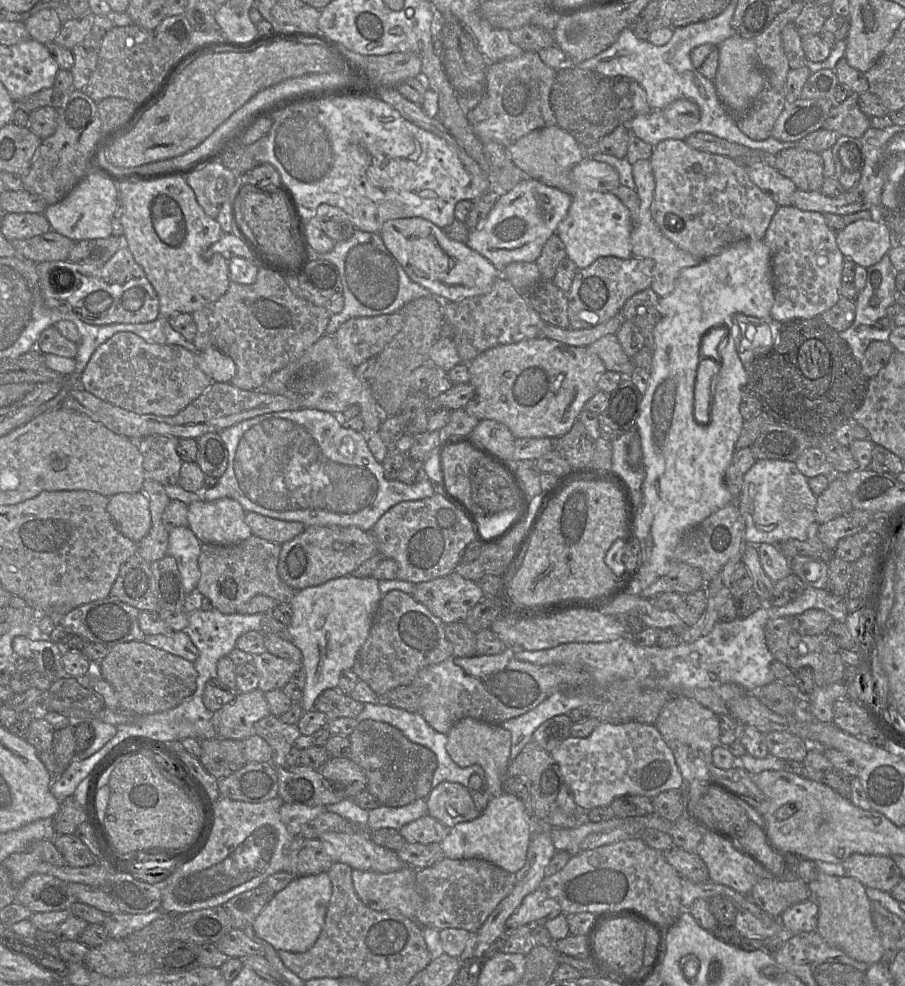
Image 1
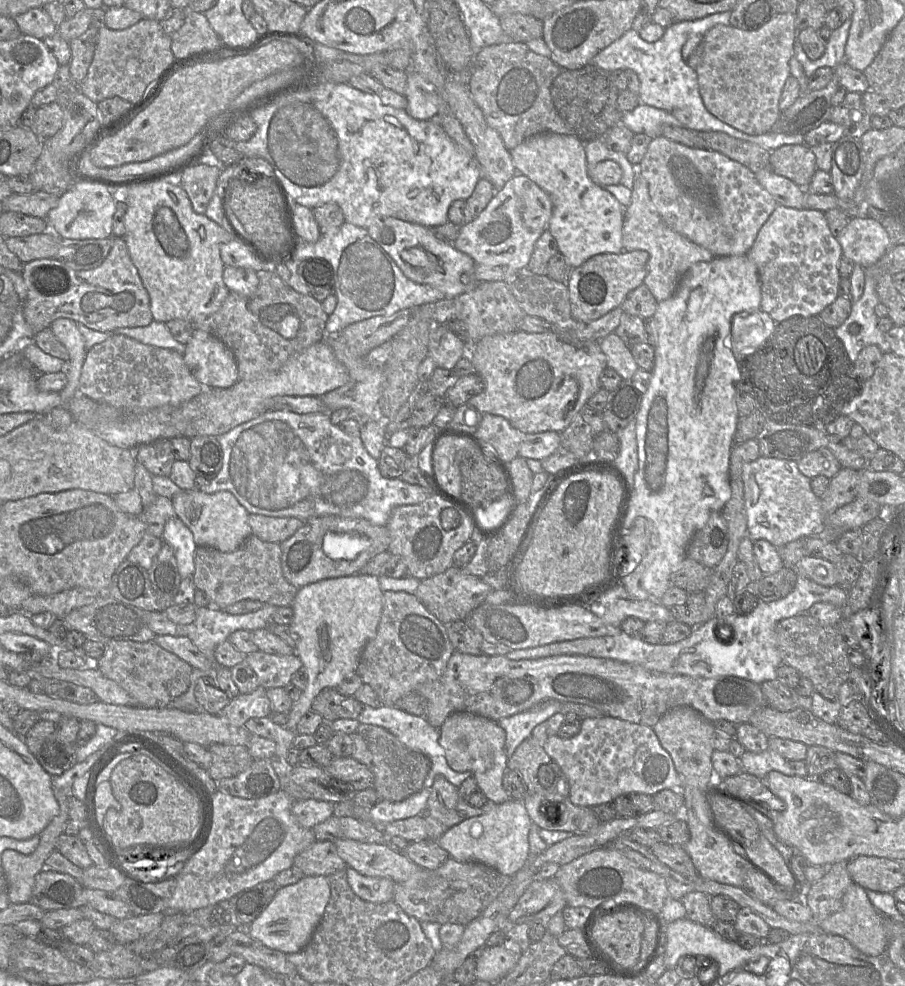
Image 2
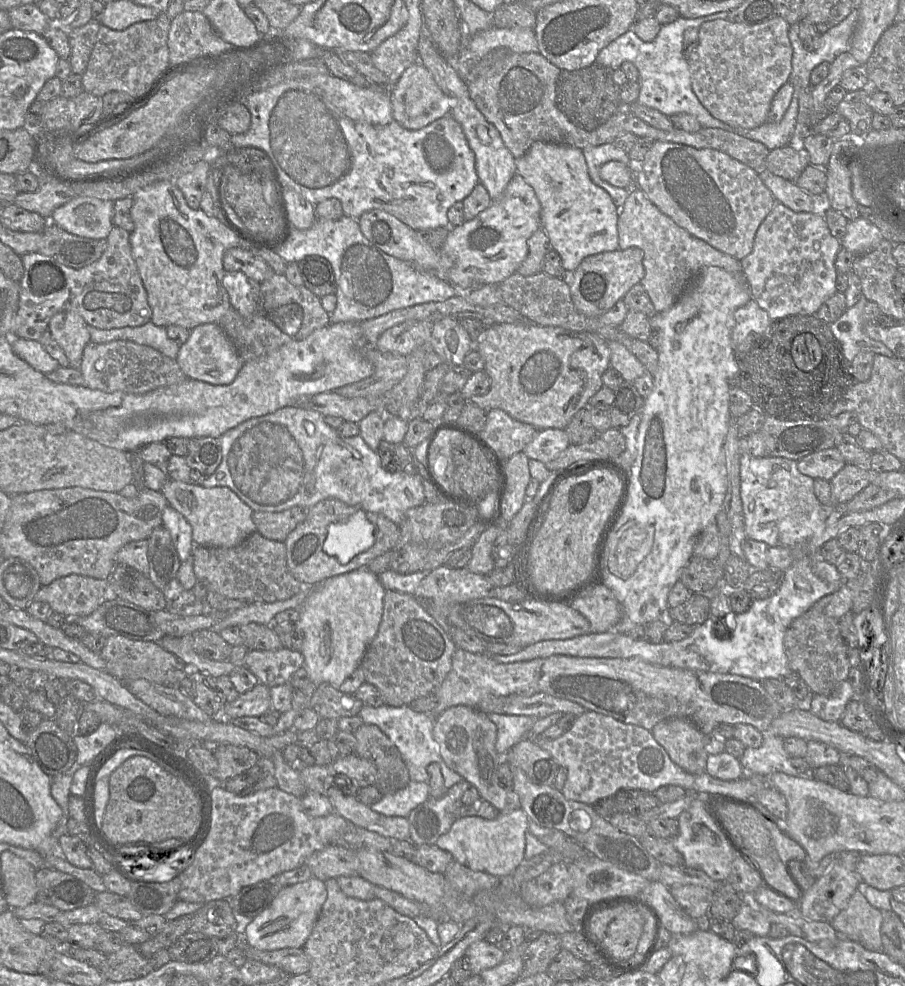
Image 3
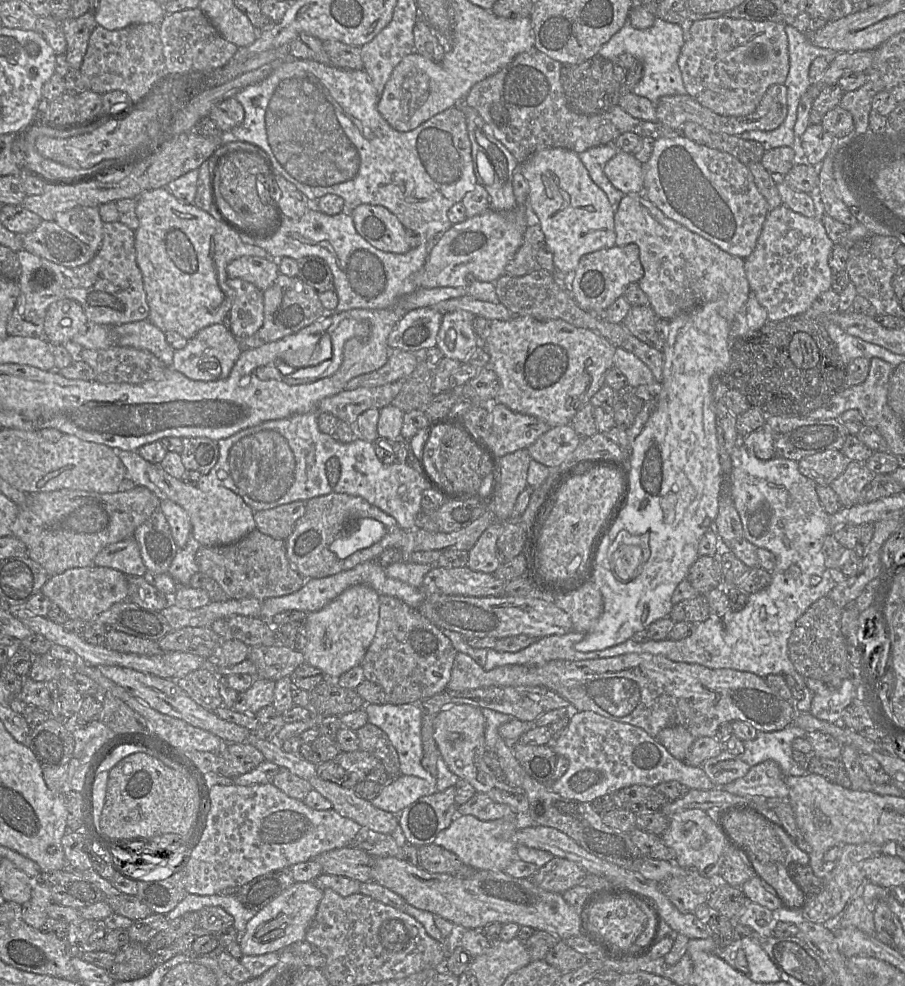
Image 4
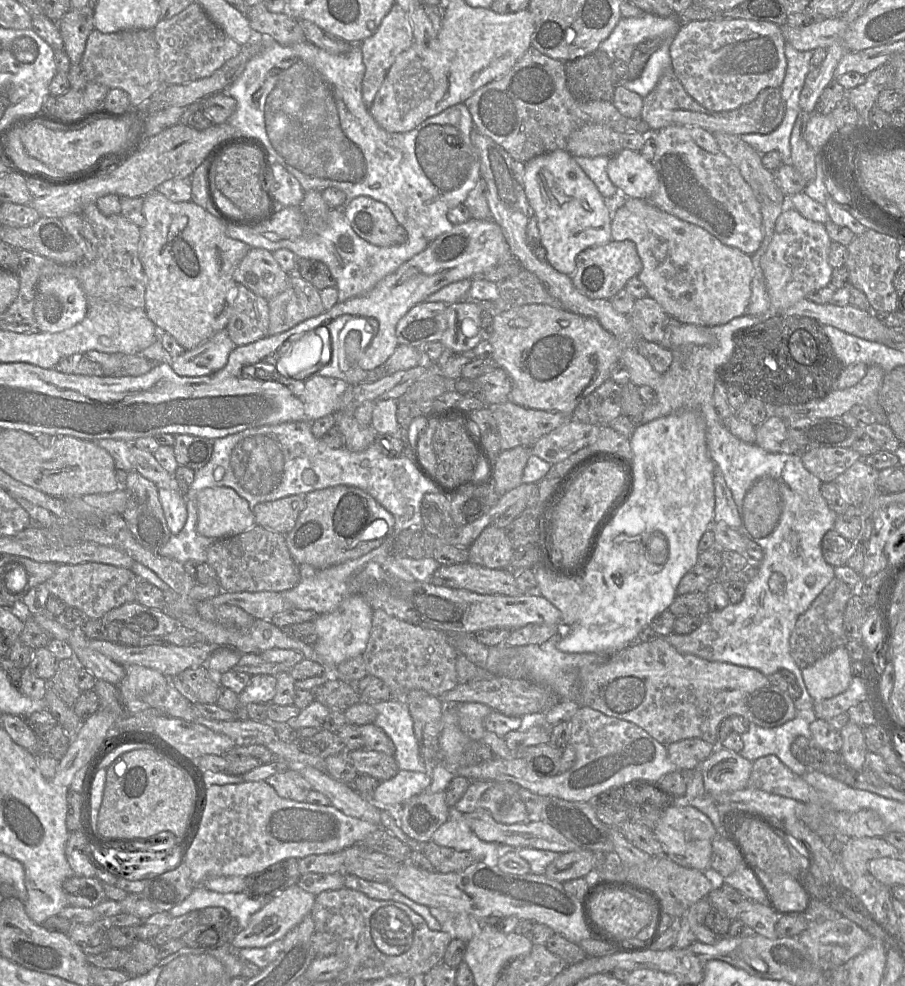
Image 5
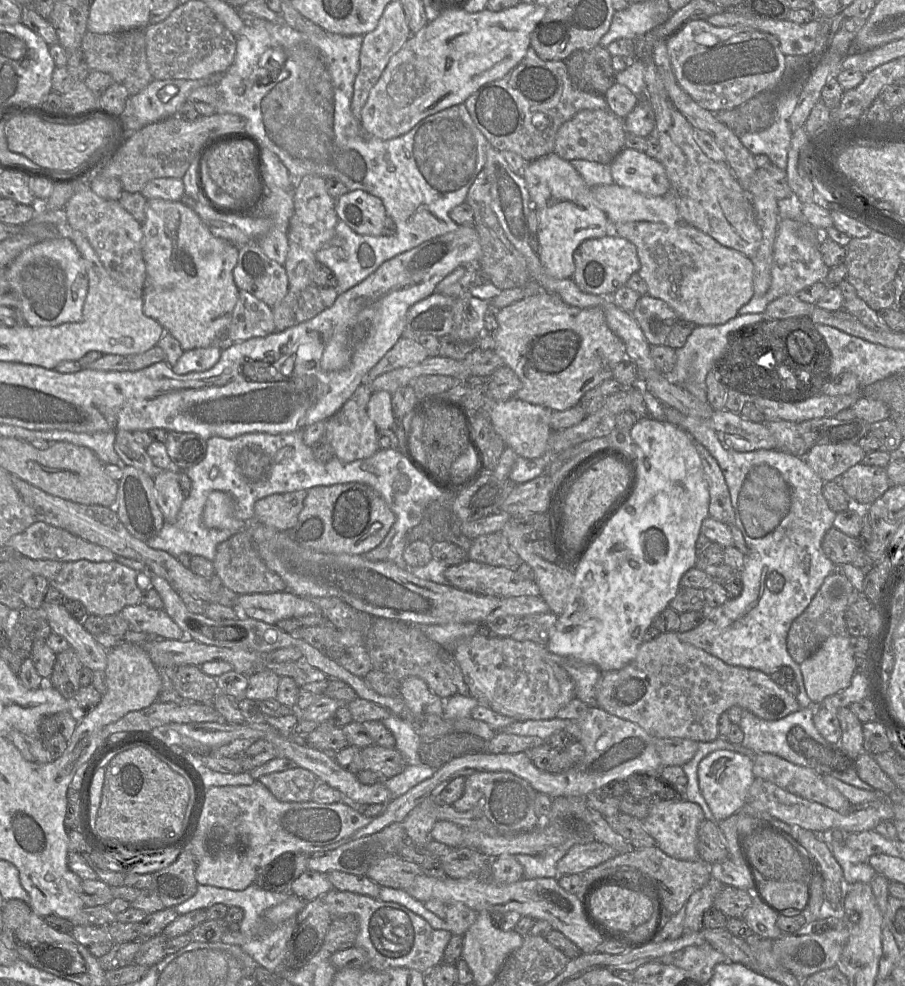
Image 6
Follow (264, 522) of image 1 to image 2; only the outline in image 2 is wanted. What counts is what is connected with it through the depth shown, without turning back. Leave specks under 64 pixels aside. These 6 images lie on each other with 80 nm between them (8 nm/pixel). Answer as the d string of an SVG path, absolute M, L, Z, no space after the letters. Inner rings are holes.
M249 514L248 523L252 534L263 541L282 543L291 537L305 521L294 517L272 517Z

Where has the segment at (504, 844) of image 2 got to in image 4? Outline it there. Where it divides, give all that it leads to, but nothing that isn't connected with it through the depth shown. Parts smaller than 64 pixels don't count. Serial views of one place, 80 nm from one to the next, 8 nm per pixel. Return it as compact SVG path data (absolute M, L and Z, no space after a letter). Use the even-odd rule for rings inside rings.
M515 813L514 817L483 821L473 815L456 815L448 828L442 830L434 842L456 854L464 865L476 870L504 871L517 859L518 844L514 841L514 834L518 829L532 826L533 820L529 813Z

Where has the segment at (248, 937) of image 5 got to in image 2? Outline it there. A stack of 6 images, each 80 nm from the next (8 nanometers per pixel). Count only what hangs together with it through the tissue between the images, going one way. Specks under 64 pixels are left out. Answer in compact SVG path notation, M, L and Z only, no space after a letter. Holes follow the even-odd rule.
M304 876L292 885L280 888L268 906L249 925L248 934L265 946L285 954L297 953L310 942L330 899L326 876Z

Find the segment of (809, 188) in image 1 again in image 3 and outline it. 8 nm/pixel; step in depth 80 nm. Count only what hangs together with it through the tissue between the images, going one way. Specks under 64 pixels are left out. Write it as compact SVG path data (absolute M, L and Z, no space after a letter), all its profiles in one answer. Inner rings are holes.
M790 145L769 151L766 159L768 172L792 182L800 177L808 165L810 165L808 151Z

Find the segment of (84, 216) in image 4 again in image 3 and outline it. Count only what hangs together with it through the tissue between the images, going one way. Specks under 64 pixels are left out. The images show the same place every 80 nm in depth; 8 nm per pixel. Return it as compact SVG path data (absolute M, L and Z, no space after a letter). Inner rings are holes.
M76 197L55 209L49 221L70 234L101 240L113 228L114 202L93 197Z

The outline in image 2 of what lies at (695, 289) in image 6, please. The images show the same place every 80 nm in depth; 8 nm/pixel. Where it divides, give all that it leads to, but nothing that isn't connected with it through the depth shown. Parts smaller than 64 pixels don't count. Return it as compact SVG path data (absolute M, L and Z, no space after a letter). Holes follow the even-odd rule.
M636 168L636 179L630 205L624 210L622 231L623 251L643 250L649 254L643 284L659 303L670 298L677 290L681 276L694 264L708 262L715 256L707 249L691 242L670 228L652 204L647 181Z

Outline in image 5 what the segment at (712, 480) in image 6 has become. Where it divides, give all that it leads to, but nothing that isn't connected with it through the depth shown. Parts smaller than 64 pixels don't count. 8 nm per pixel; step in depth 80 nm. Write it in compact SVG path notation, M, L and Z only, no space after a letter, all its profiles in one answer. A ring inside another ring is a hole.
M715 464L714 469L715 487L715 514L714 522L726 523L733 529L739 529L741 518L734 501L732 492L727 486L722 471Z

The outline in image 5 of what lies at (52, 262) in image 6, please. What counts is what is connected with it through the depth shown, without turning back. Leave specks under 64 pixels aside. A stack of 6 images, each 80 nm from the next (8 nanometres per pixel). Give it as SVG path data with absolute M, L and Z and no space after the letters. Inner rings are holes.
M55 276L39 284L33 311L39 331L61 332L85 318L87 299L76 278Z

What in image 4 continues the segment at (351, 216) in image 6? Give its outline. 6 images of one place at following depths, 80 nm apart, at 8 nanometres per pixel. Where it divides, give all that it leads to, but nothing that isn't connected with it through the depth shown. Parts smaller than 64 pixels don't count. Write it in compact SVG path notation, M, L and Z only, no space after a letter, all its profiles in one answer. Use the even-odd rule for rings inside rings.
M360 204L351 216L358 234L375 248L396 254L412 249L406 239L406 228L384 206Z

